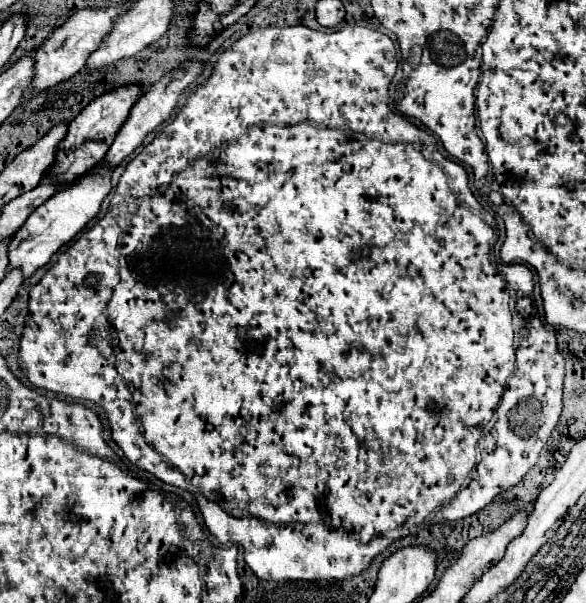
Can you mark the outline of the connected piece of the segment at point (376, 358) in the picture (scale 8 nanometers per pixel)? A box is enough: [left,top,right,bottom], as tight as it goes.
[17,25,565,583]

